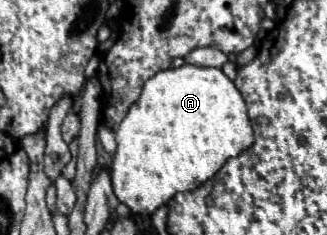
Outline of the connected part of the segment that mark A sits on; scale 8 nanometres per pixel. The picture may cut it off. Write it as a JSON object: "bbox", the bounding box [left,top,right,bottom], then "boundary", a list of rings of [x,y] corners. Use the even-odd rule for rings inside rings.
{"bbox":[111,66,253,216],"boundary":[[[181,66],[157,72],[143,86],[137,102],[131,104],[127,116],[115,132],[117,152],[113,156],[111,184],[119,202],[133,214],[151,216],[159,206],[165,206],[177,192],[189,192],[213,178],[219,168],[233,156],[239,156],[253,144],[253,128],[247,118],[247,106],[241,92],[219,68]]]}

